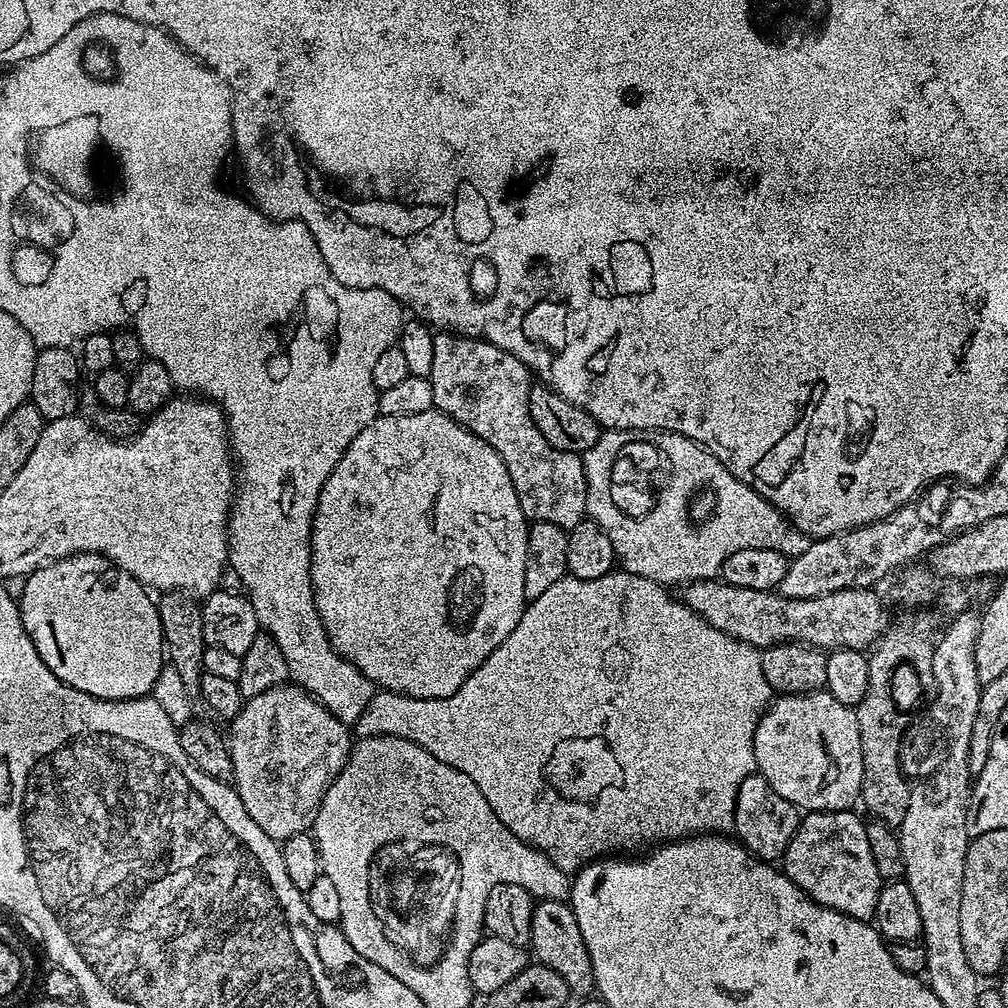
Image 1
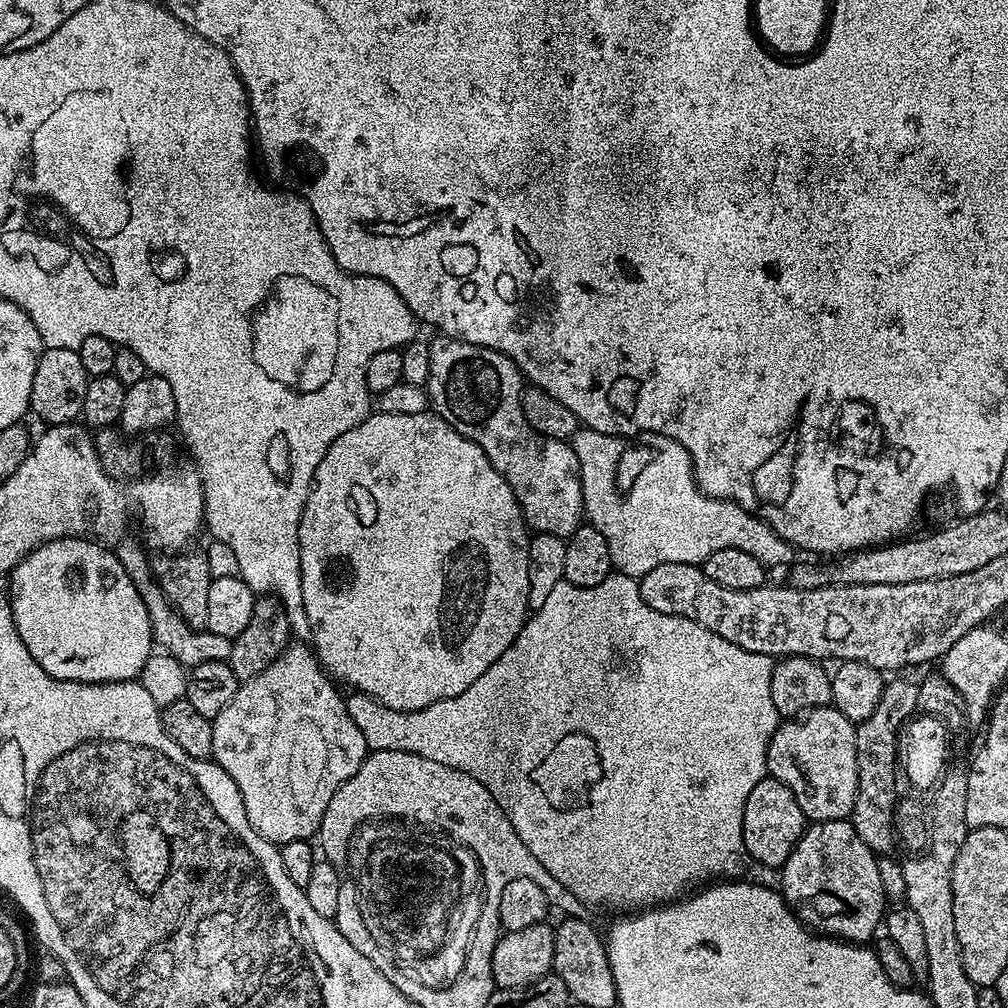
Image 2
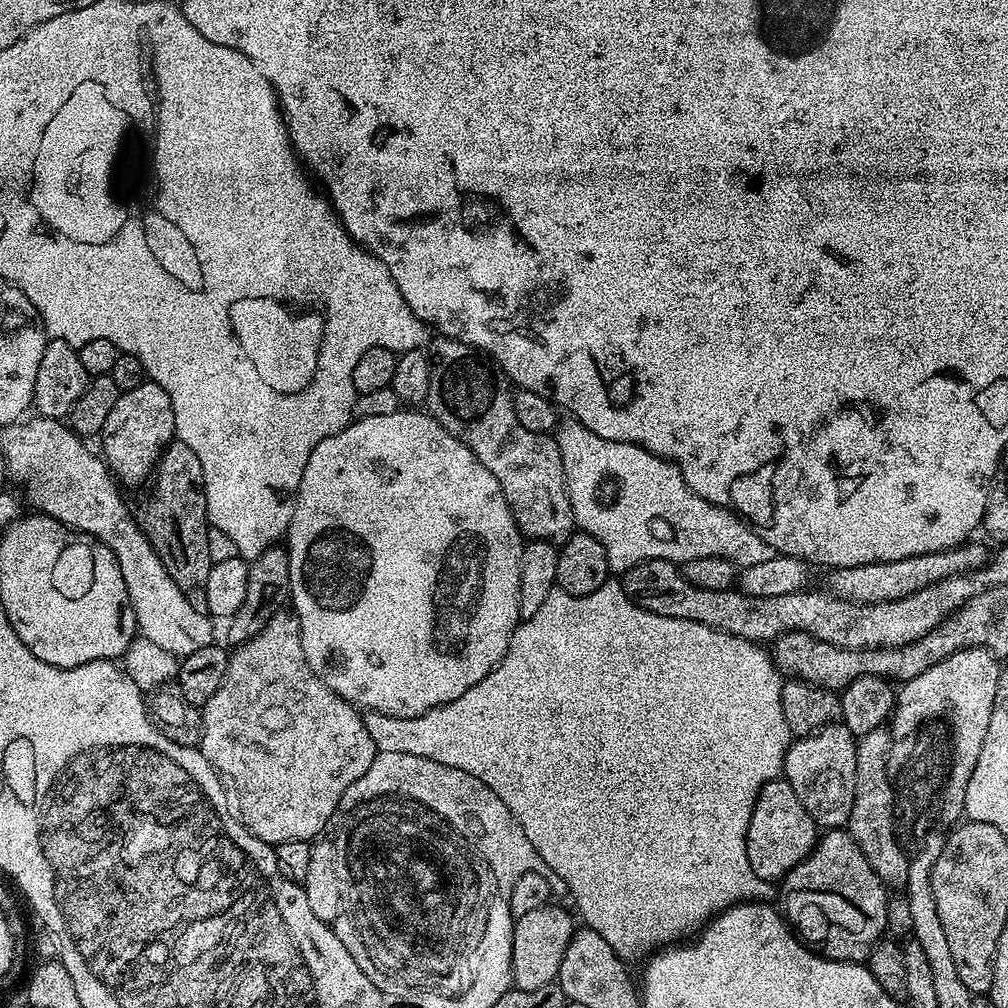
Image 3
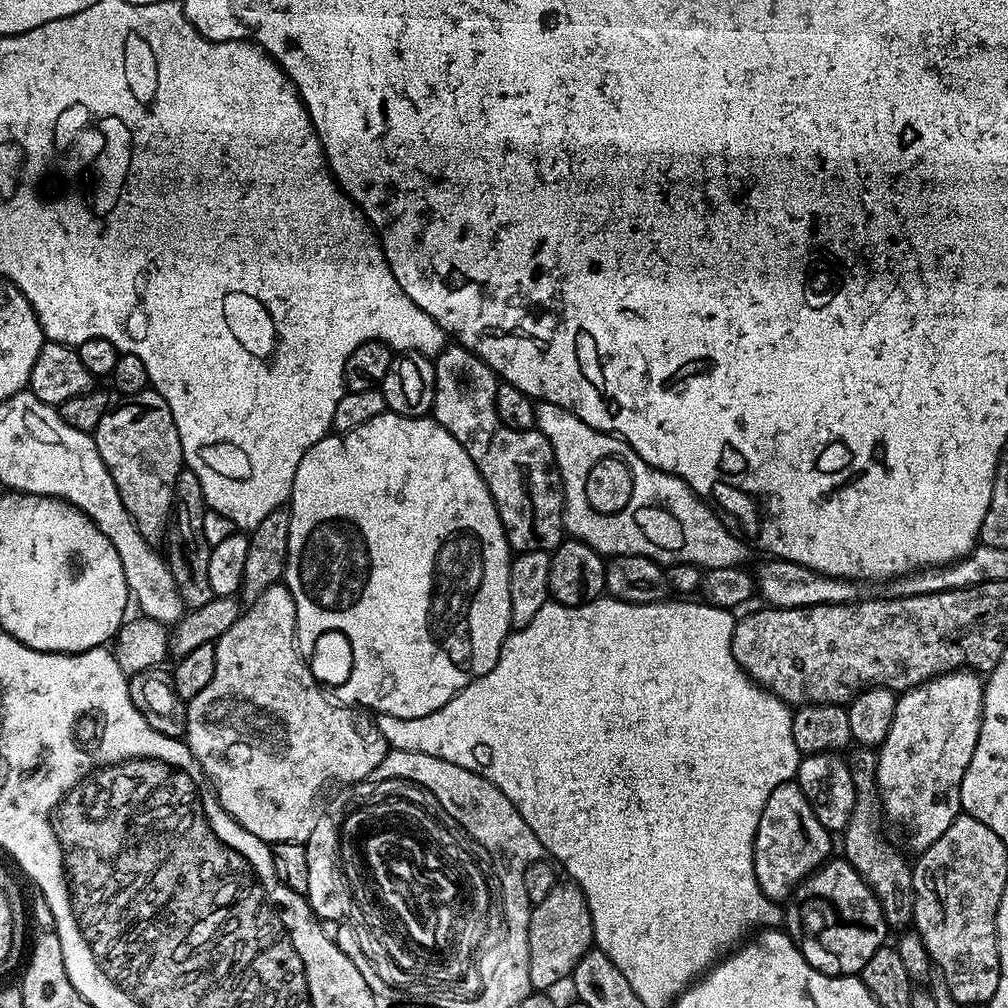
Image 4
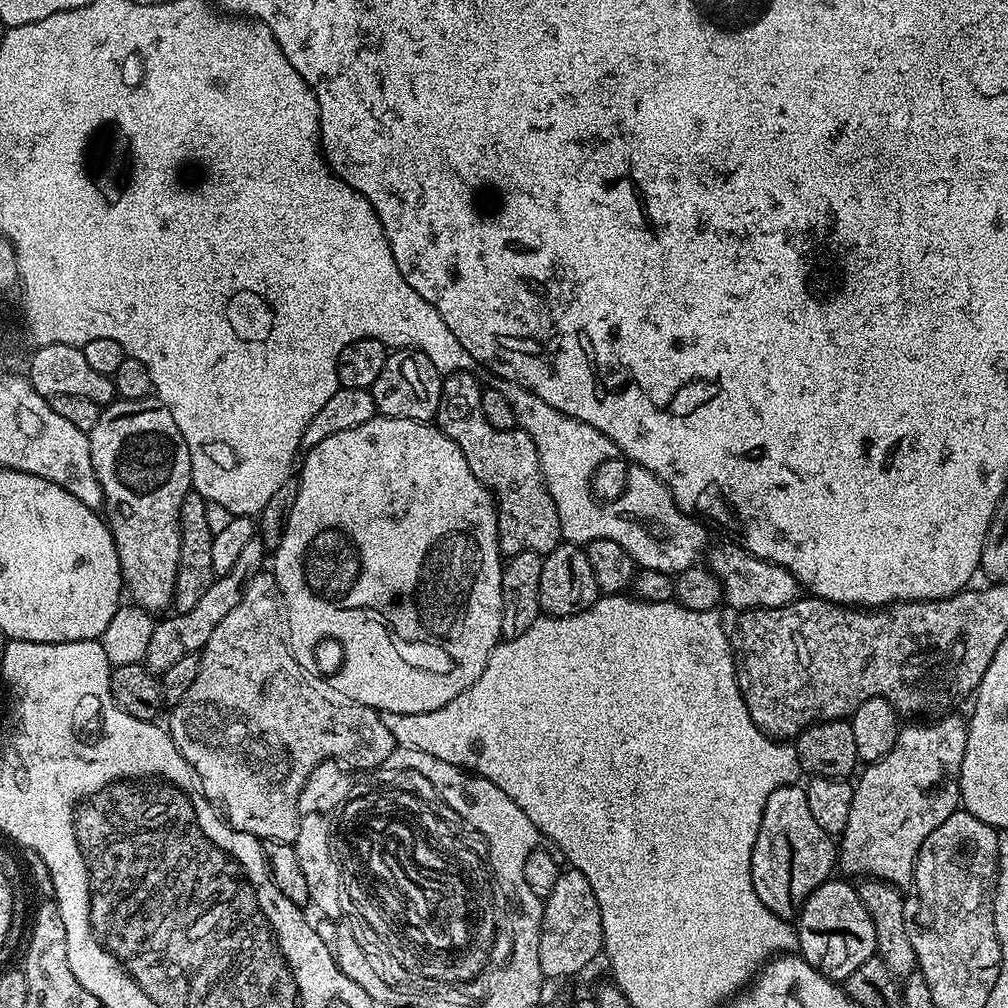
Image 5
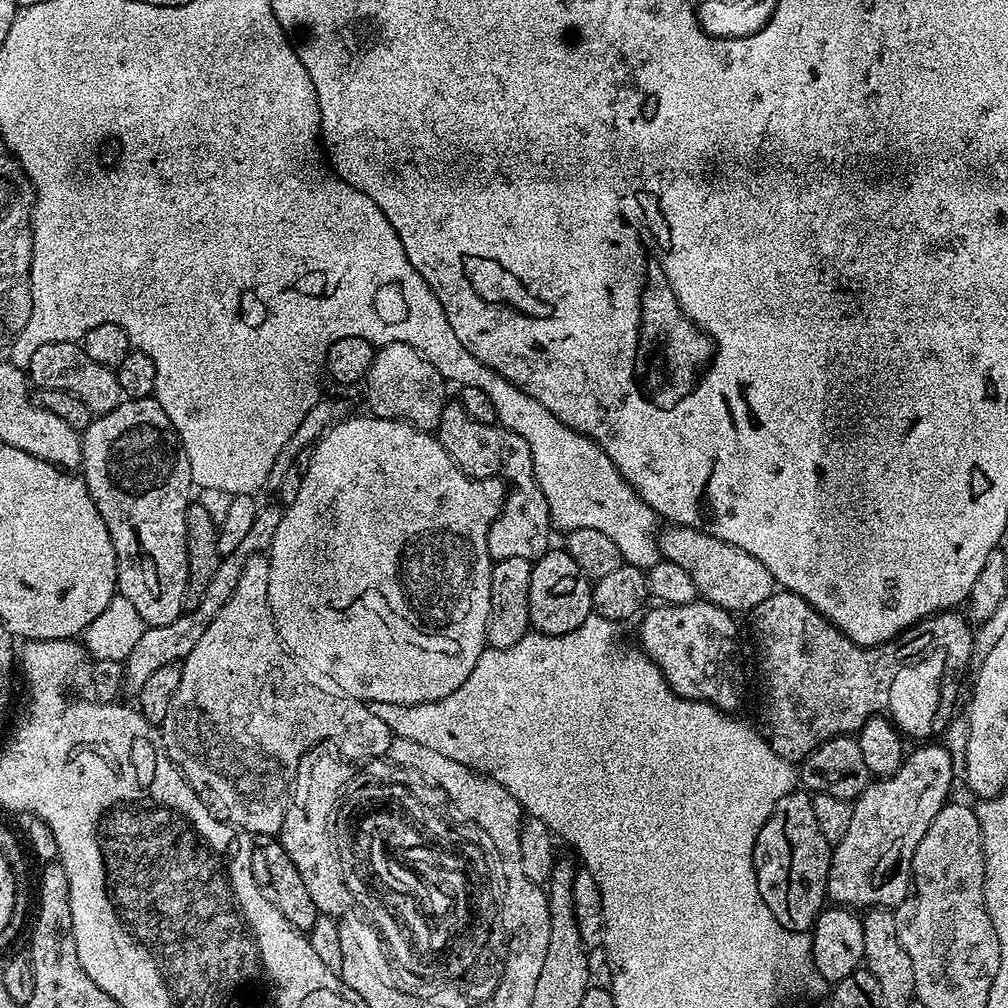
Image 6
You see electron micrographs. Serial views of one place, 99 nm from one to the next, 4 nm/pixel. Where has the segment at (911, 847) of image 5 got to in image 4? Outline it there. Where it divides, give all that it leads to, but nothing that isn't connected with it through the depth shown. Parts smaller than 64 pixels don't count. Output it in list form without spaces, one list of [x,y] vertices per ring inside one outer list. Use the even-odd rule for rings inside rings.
[[[971,670],[947,672],[896,697],[890,734],[886,734],[876,754],[876,795],[880,798],[883,815],[889,821],[896,820],[897,826],[904,828],[913,853],[919,854],[934,846],[934,842],[938,842],[938,838],[942,838],[961,815],[960,787],[970,766],[970,758],[974,758],[974,746],[978,746],[983,701],[984,680]]]

